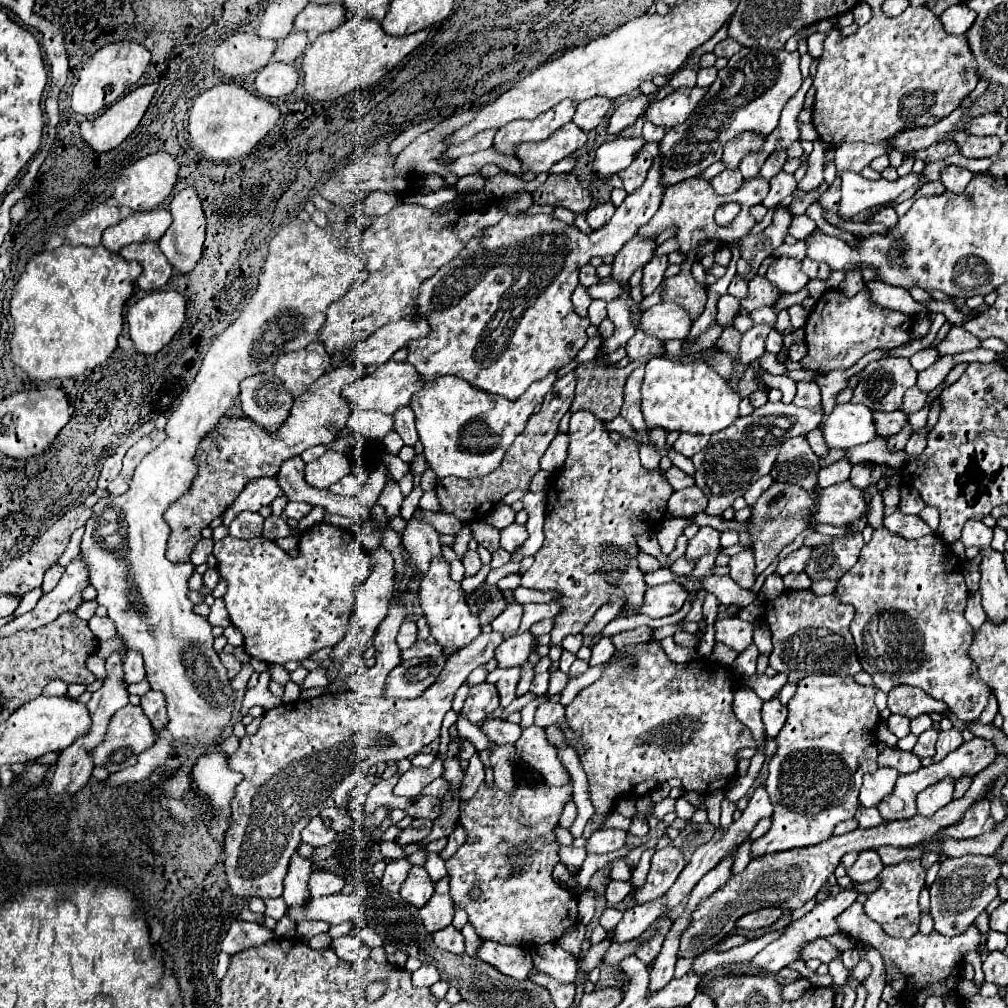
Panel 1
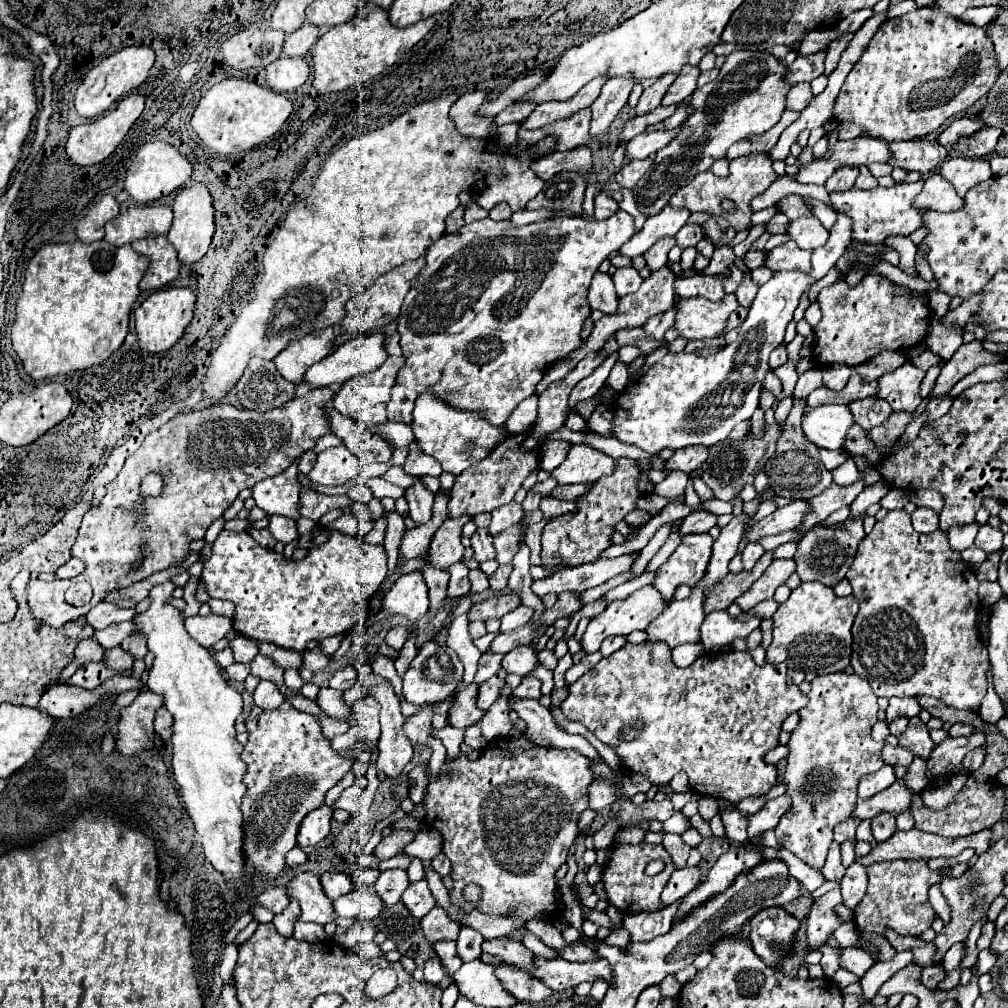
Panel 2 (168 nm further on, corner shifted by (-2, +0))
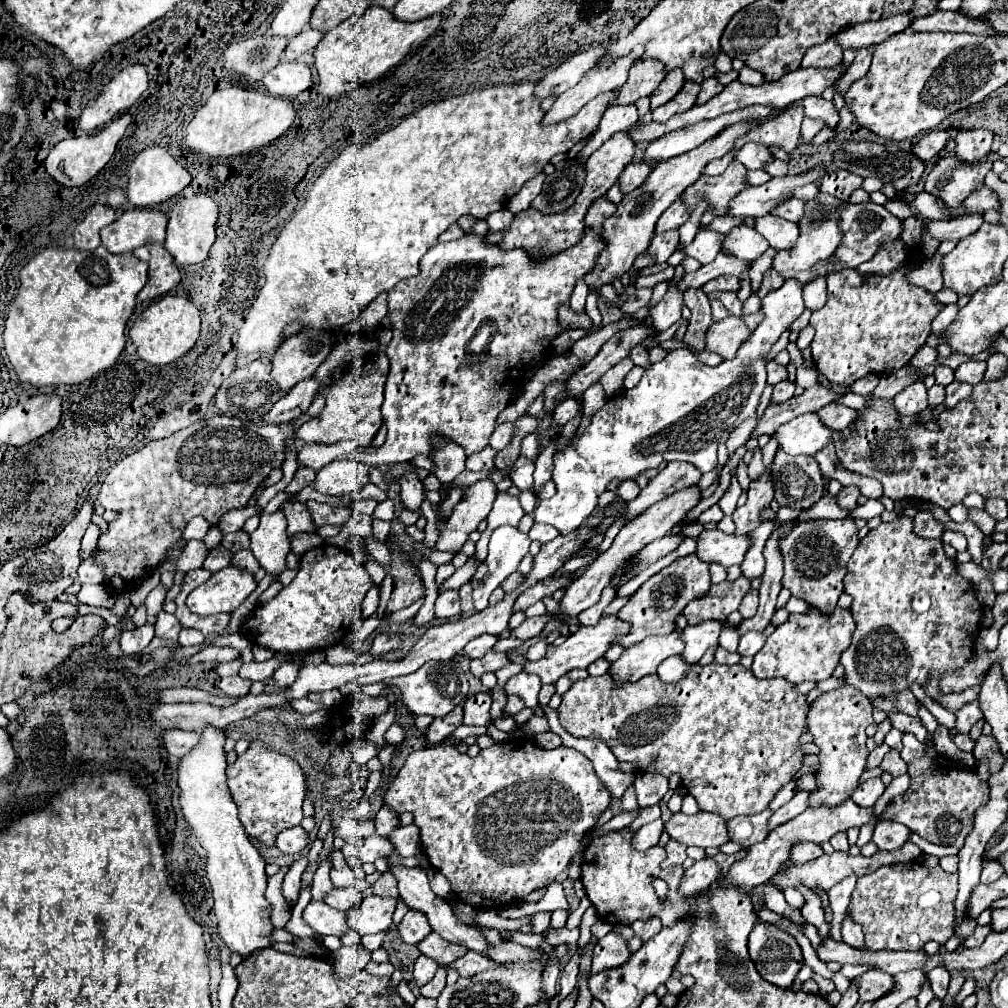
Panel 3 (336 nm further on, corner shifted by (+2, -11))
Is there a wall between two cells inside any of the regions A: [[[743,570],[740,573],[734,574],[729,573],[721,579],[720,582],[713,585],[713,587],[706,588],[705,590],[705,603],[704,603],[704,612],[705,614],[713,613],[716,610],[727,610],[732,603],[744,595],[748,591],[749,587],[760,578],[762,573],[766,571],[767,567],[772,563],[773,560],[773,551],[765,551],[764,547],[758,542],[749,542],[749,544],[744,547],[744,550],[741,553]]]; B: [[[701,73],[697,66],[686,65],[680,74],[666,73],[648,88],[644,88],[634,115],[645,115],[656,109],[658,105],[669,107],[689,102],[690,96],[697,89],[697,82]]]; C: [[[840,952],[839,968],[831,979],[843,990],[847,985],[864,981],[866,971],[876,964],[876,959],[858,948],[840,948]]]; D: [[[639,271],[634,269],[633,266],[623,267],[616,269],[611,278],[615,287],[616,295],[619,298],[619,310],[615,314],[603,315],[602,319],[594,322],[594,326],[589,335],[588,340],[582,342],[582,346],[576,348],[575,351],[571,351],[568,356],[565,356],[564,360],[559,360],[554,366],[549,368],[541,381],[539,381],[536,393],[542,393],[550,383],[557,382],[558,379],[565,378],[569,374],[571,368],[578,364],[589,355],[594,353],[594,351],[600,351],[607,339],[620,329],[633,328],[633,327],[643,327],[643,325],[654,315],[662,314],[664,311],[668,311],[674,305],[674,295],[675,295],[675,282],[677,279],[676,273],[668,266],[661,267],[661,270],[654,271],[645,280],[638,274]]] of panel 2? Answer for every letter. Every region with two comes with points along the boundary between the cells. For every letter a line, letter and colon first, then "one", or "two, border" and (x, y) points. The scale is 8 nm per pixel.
A: two, border (765, 551), (749, 569), (743, 570)
B: two, border (677, 74), (663, 94), (661, 104)
C: two, border (839, 967), (842, 966), (862, 980)
D: two, border (643, 280), (634, 292), (619, 298)

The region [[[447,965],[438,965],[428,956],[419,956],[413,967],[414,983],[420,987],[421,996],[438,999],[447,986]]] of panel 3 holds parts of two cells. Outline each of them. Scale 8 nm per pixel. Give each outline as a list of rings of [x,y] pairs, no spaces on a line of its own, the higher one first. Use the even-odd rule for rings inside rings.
[[[419,956],[413,967],[414,983],[419,986],[425,986],[430,980],[432,980],[436,969],[438,969],[438,964],[433,958],[428,956]]]
[[[439,965],[436,973],[428,984],[420,987],[421,996],[438,999],[439,994],[447,986],[447,965]]]

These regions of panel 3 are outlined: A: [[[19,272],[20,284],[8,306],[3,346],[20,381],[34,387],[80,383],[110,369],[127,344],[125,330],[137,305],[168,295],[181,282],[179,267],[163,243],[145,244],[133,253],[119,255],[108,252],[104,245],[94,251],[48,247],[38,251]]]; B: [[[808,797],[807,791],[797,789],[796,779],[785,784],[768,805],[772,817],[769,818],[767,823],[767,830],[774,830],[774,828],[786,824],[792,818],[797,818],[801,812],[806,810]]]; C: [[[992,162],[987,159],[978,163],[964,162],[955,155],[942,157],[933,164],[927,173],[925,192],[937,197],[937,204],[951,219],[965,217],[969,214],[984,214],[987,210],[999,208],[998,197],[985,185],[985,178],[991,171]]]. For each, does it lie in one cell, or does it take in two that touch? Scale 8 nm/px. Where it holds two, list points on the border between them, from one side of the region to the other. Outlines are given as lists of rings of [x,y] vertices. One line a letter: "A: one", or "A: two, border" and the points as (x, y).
A: two, border (133, 253), (148, 266), (147, 280), (136, 295), (138, 303)
B: two, border (798, 790), (786, 803), (772, 813)
C: two, border (984, 185), (978, 187), (959, 205), (954, 207), (947, 205), (939, 197), (937, 198)

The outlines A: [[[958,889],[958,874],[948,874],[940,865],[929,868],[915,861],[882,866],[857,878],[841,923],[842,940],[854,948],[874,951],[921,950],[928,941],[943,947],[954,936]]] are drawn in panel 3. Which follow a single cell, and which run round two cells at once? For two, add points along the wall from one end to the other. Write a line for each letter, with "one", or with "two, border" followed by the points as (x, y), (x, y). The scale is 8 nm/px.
A: two, border (848, 910), (851, 917), (861, 927), (865, 947)

